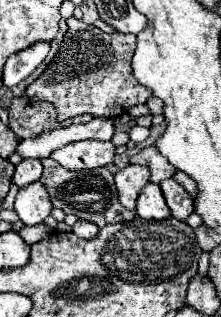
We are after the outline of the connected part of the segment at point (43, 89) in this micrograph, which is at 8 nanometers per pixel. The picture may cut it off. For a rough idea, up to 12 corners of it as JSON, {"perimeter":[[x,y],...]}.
{"perimeter":[[68,18],[26,96],[58,120],[118,118],[146,104],[130,60],[134,34]]}

